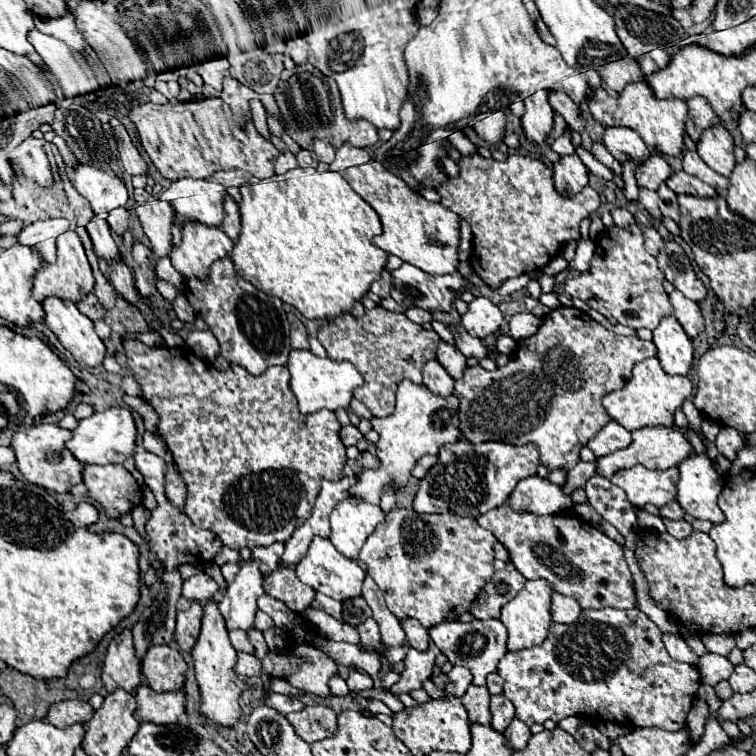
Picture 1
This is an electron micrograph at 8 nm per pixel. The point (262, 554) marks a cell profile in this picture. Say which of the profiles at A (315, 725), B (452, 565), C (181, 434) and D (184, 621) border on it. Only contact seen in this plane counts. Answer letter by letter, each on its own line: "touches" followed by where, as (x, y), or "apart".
A: apart
B: apart
C: touches (268, 545)
D: apart

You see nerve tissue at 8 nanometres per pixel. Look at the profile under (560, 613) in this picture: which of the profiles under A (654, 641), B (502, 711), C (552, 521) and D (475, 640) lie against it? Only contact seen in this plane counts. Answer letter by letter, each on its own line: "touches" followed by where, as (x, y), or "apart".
A: touches (569, 623)
B: apart
C: touches (571, 597)
D: apart

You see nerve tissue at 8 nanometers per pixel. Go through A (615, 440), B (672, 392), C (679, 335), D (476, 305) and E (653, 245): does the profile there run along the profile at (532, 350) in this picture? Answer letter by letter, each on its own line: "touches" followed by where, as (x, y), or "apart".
A: touches (598, 431)
B: touches (622, 387)
C: touches (655, 347)
D: apart
E: apart

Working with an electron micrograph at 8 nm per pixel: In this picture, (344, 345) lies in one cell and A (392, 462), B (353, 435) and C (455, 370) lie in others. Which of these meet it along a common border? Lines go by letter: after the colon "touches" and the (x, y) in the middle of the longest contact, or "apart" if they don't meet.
A: touches (395, 396)
B: apart
C: touches (436, 348)

